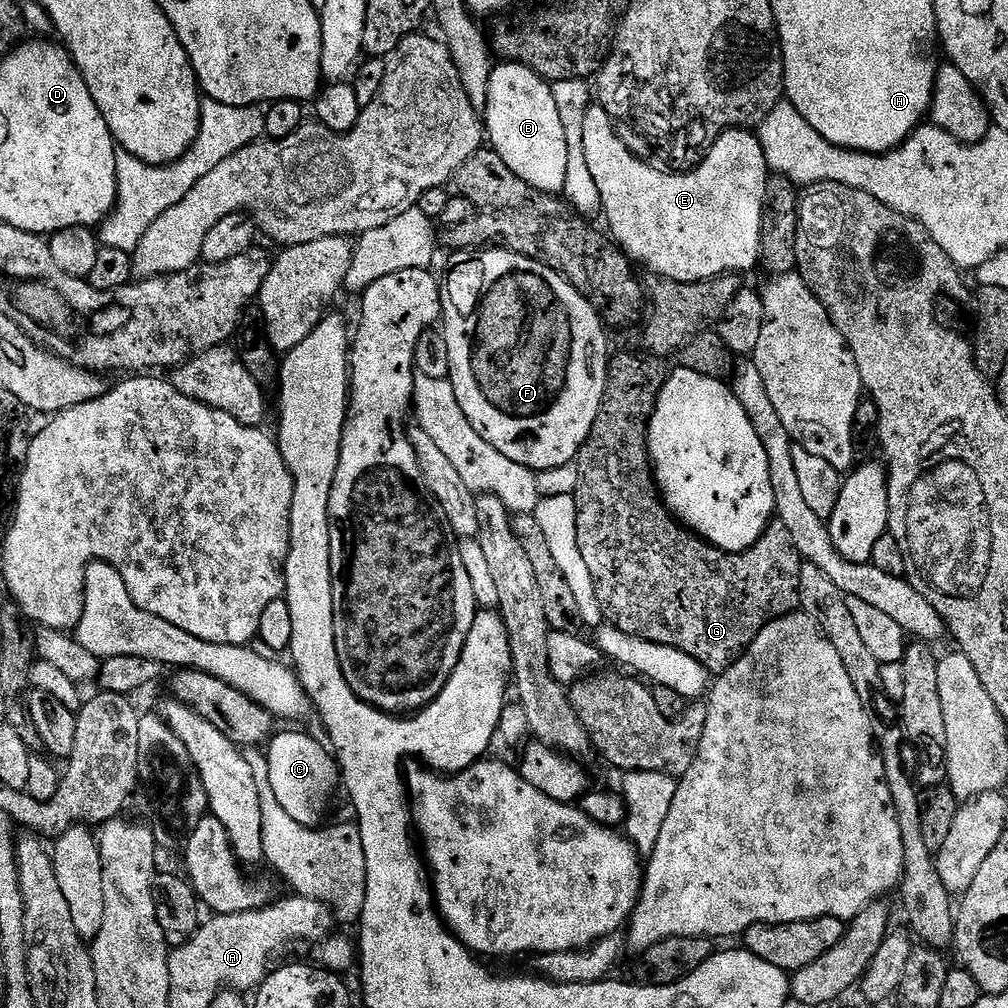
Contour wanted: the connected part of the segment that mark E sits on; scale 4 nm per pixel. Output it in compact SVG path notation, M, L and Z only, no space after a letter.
M599 106L589 107L586 114L586 122L582 122L582 150L586 154L586 166L590 168L590 178L594 178L594 186L598 188L600 195L600 206L602 216L608 219L607 231L611 239L633 261L641 260L652 272L657 272L657 277L665 280L672 280L675 284L696 284L700 280L713 280L716 276L726 276L729 274L745 274L760 263L760 231L762 230L762 214L764 213L764 195L766 194L766 182L770 175L770 169L764 151L760 145L760 137L755 131L743 128L729 128L721 136L715 137L707 149L704 161L697 166L693 172L688 172L685 176L667 176L664 172L659 172L656 168L647 168L644 164L639 164L630 153L624 149L624 144L612 133L614 121L608 112Z

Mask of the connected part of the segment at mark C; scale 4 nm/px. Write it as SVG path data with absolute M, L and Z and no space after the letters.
M279 732L266 745L268 788L276 799L275 807L292 818L296 824L316 828L328 808L332 791L338 788L338 765L333 753L323 743L320 745L314 737L303 736L300 732Z

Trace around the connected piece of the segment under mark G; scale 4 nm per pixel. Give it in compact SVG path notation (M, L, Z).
M640 356L611 357L608 366L608 381L604 387L604 397L598 410L598 418L594 418L594 426L590 426L590 434L586 442L580 447L580 453L574 461L580 477L574 493L576 502L576 537L578 550L582 554L582 562L586 562L586 570L590 570L590 578L596 587L596 598L600 607L601 617L609 625L625 632L628 636L637 636L638 639L648 640L650 643L665 644L667 647L677 648L692 656L700 663L709 674L722 674L735 660L743 656L746 649L752 645L754 638L772 620L787 618L800 608L800 566L802 557L790 538L790 530L779 522L769 523L768 529L758 538L753 548L735 554L722 554L720 549L713 548L711 544L700 539L689 529L681 526L676 517L668 511L657 487L648 459L648 422L656 408L656 399L662 390L666 379L666 372L660 369L661 361L656 358Z

